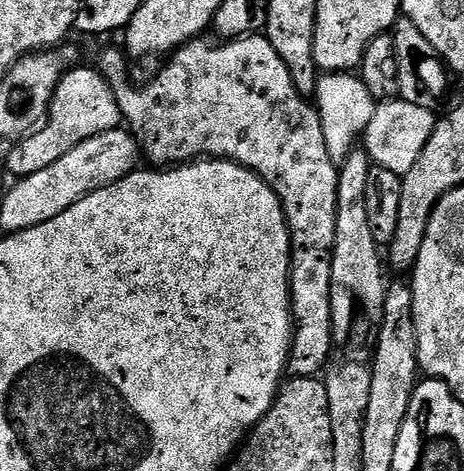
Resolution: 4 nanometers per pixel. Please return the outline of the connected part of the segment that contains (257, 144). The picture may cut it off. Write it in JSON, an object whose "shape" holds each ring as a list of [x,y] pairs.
{"shape":[[[245,35],[238,40],[216,43],[216,48],[211,44],[206,44],[205,41],[206,39],[203,38],[191,40],[183,47],[176,48],[166,63],[164,63],[168,64],[160,70],[159,76],[153,77],[144,88],[138,88],[137,85],[131,84],[131,72],[127,69],[129,60],[120,49],[120,53],[115,48],[105,49],[99,56],[97,71],[109,82],[109,86],[117,98],[117,106],[121,110],[126,127],[131,135],[139,141],[139,151],[142,159],[146,163],[147,160],[151,163],[148,165],[178,166],[190,164],[196,158],[234,160],[235,163],[240,164],[243,168],[256,172],[277,194],[287,219],[287,228],[291,232],[291,319],[293,321],[293,331],[291,333],[289,372],[292,377],[318,377],[328,367],[327,359],[331,356],[331,348],[333,349],[333,337],[331,335],[331,259],[333,258],[333,242],[337,234],[337,178],[339,177],[339,165],[333,162],[333,158],[329,158],[329,146],[325,146],[325,130],[319,117],[318,107],[308,97],[302,96],[297,90],[297,86],[293,86],[293,74],[289,74],[285,62],[281,62],[281,54],[277,54],[277,50],[273,50],[273,46],[267,40],[266,35]]]}

